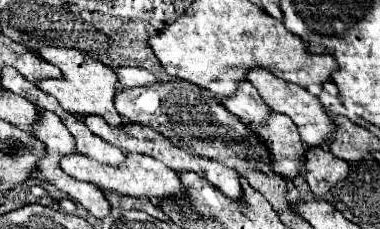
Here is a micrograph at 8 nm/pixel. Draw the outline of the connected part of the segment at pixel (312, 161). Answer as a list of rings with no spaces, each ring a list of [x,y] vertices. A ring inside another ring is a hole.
[[[322,147],[308,149],[304,153],[304,177],[306,181],[316,181],[314,185],[308,185],[317,198],[323,198],[334,185],[344,181],[346,171],[348,163]]]

